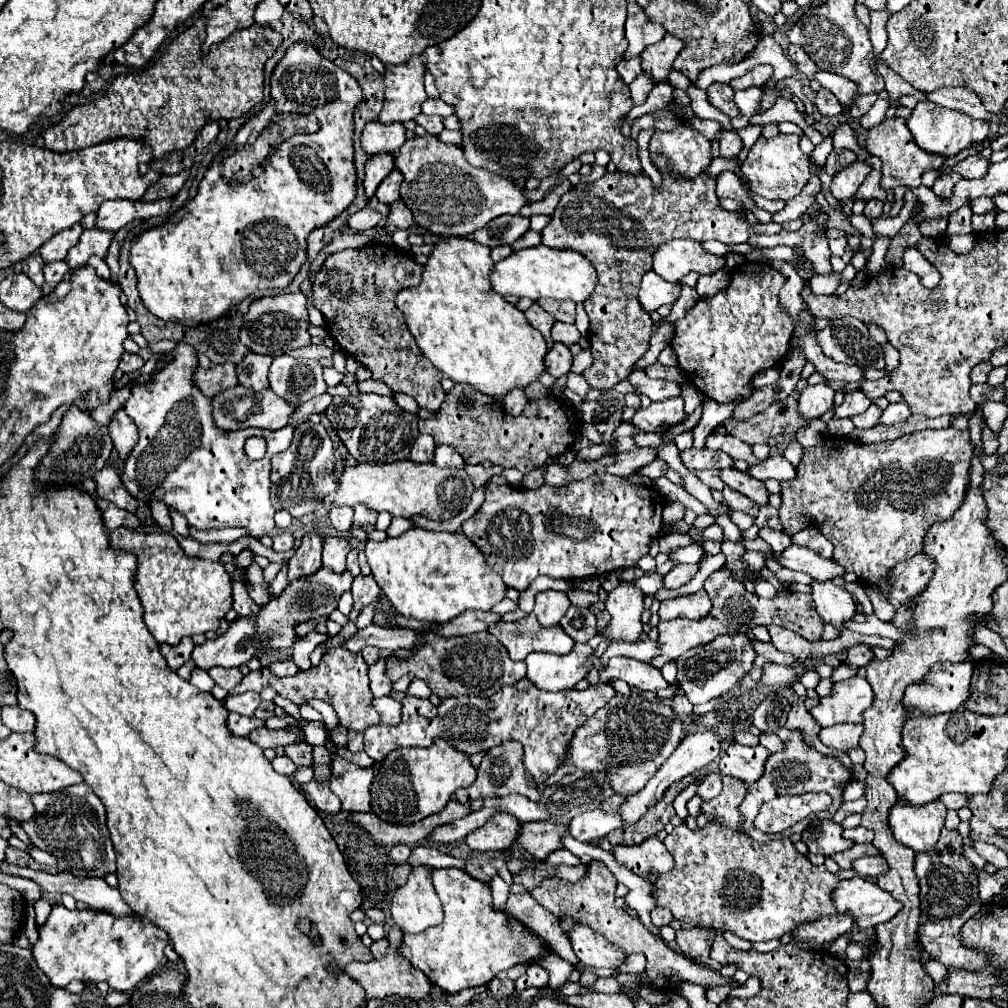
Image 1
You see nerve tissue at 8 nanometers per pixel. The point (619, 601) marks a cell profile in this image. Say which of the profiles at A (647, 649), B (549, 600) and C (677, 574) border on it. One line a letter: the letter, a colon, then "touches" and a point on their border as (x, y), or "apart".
A: touches (625, 641)
B: apart
C: apart

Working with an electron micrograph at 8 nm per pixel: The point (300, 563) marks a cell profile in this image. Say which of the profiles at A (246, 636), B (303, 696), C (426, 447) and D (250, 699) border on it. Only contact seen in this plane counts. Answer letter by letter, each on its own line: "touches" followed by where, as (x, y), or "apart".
A: touches (305, 577)
B: apart
C: apart
D: apart

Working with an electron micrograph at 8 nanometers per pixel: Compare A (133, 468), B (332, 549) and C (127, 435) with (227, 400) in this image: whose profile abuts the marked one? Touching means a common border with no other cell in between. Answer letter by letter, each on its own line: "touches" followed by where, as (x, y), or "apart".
A: touches (239, 429)
B: apart
C: apart

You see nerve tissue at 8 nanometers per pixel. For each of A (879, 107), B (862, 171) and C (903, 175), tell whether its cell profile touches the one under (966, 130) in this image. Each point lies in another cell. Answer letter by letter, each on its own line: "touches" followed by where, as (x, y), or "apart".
A: apart
B: apart
C: touches (920, 146)

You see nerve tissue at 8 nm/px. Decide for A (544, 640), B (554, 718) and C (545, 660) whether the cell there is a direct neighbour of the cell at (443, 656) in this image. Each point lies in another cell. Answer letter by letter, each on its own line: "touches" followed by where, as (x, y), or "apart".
A: touches (507, 651)
B: touches (483, 696)
C: touches (525, 668)

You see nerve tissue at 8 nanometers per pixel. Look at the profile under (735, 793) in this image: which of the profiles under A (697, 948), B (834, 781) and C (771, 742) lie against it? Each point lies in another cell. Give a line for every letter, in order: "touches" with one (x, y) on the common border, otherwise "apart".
A: apart
B: touches (740, 805)
C: apart

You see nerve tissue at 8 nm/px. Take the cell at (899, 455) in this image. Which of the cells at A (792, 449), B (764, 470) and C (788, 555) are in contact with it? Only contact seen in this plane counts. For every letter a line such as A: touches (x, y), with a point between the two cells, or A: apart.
A: touches (801, 458)
B: touches (791, 478)
C: touches (838, 563)

